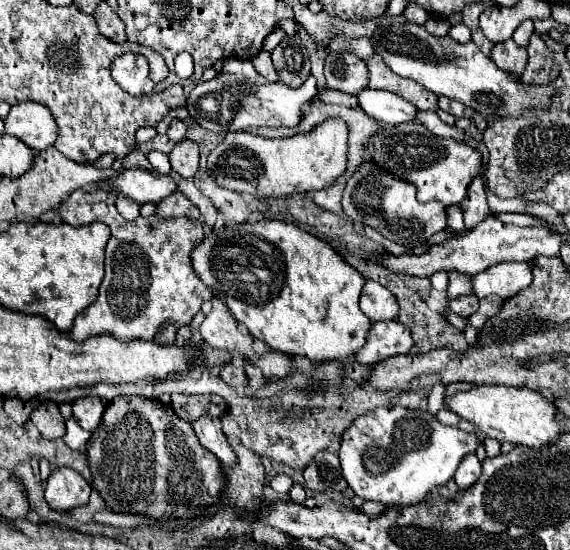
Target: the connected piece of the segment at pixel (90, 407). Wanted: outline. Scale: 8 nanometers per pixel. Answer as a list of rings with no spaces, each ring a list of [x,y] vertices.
[[[82,397],[72,403],[72,409],[74,419],[80,423],[80,427],[84,427],[86,431],[94,431],[102,421],[104,403],[98,397]]]

